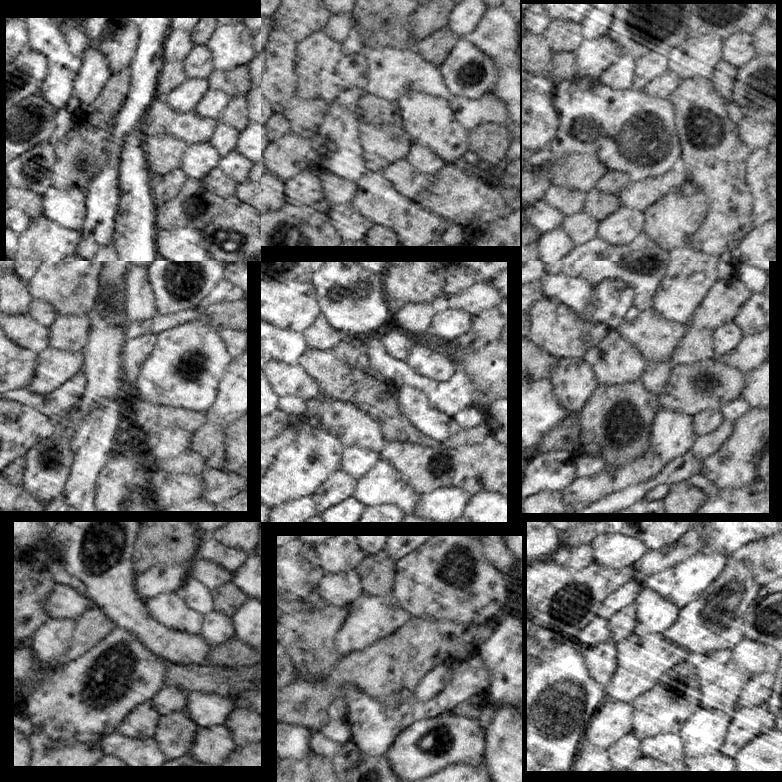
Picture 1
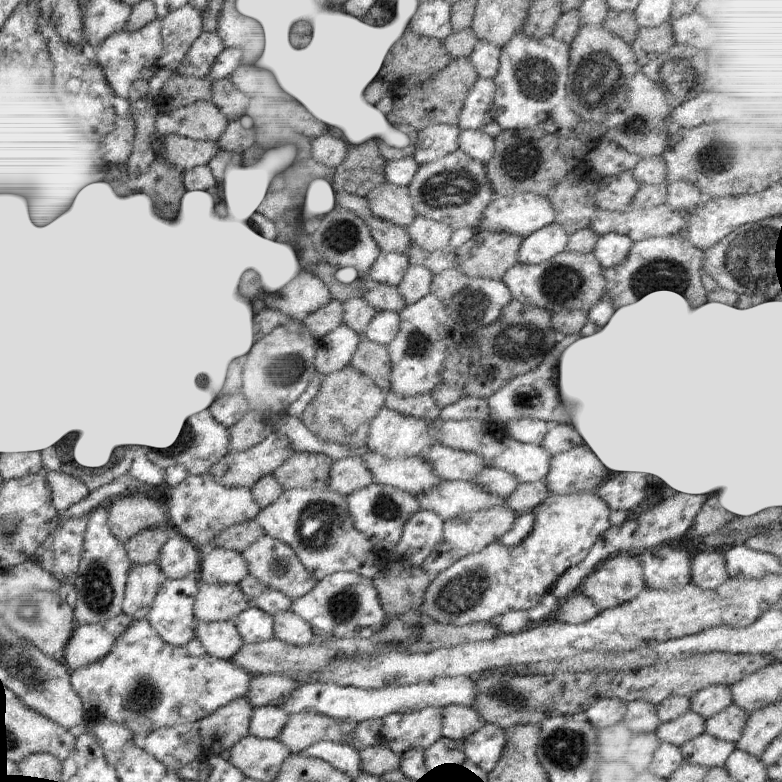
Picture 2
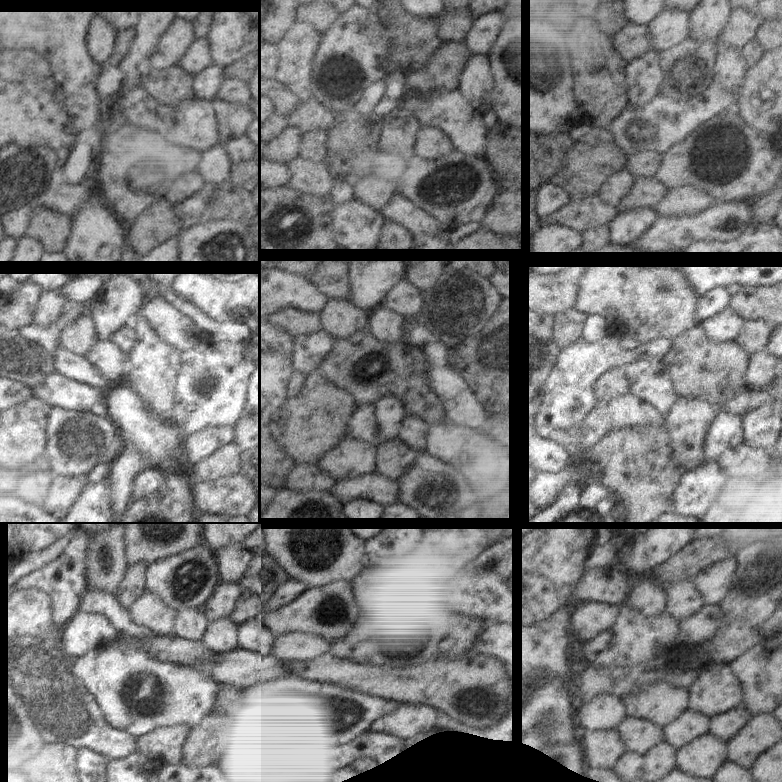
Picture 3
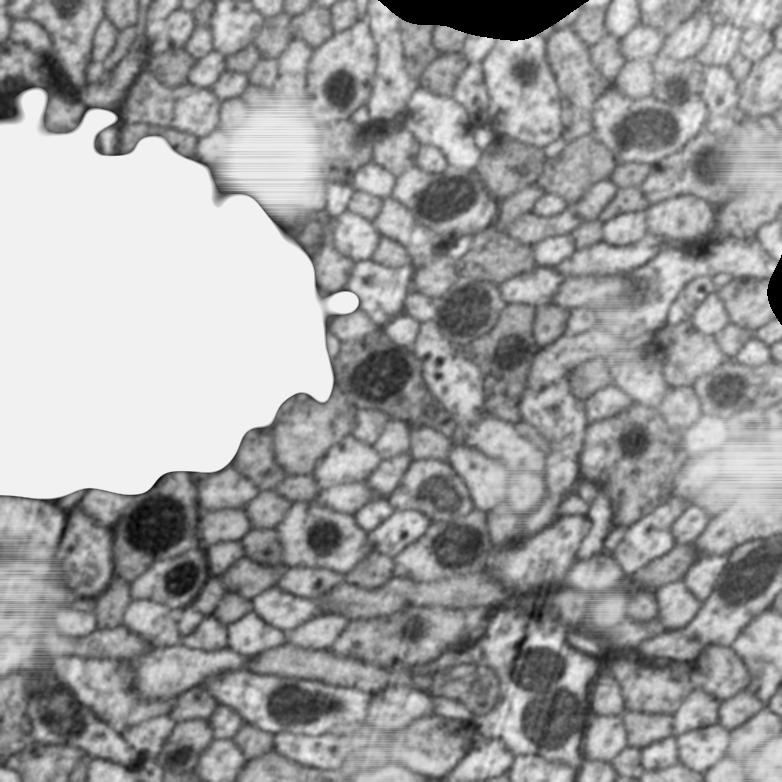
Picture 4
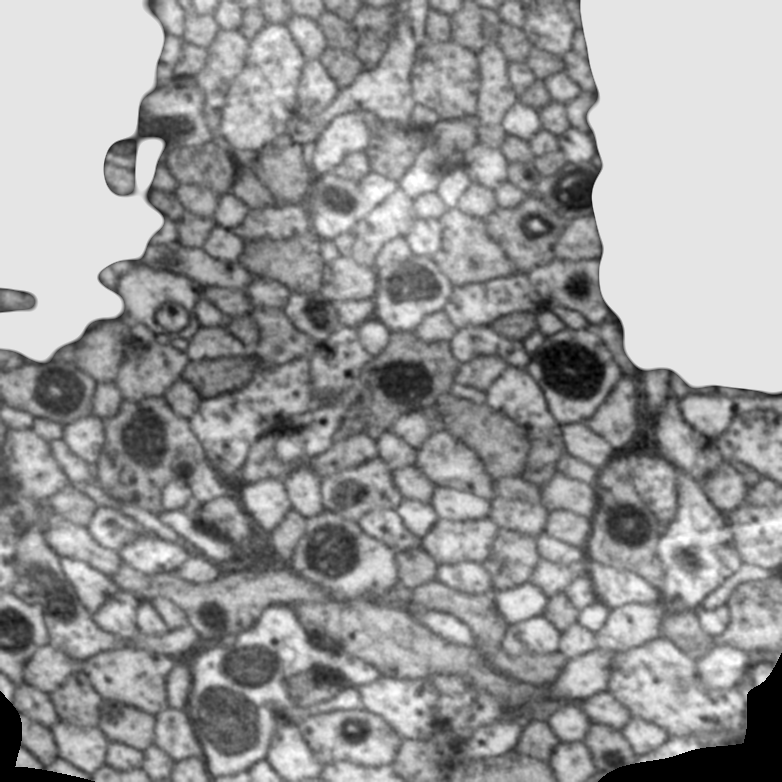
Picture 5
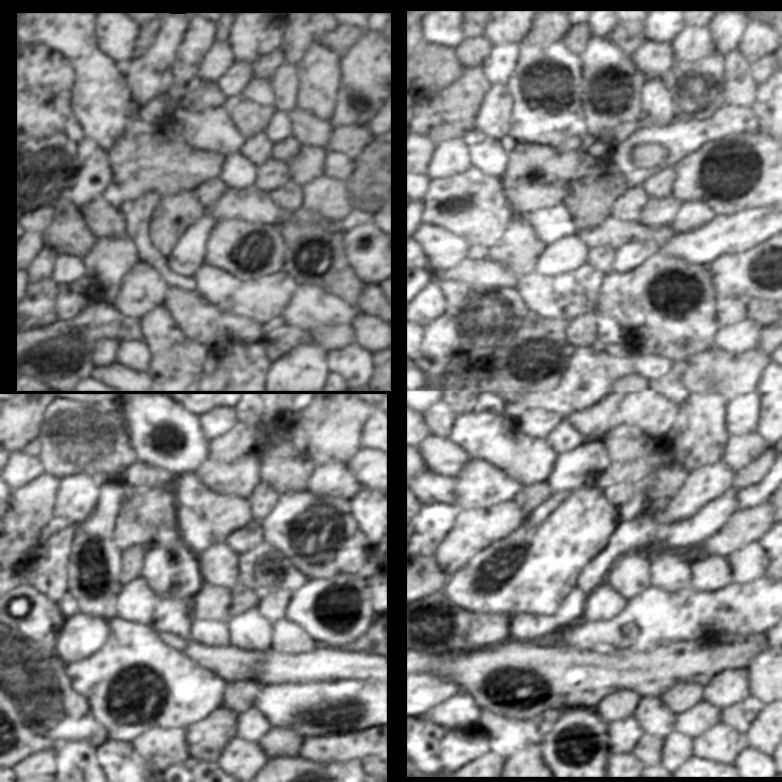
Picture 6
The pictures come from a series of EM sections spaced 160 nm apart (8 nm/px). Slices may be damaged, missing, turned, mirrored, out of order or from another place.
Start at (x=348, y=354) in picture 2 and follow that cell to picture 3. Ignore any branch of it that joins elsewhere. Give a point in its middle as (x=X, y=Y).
(x=309, y=351)

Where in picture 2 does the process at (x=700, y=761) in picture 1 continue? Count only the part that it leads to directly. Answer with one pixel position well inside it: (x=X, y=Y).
(x=749, y=771)

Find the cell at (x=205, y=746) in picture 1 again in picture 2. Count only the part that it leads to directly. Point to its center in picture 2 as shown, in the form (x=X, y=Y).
(x=259, y=760)

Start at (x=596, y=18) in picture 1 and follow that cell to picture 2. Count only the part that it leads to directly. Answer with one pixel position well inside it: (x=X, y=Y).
(x=656, y=7)

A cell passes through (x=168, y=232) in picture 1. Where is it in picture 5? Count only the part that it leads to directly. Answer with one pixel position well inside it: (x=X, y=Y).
(x=582, y=239)

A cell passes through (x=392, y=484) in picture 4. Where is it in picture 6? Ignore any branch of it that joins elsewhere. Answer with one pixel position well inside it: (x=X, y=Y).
(x=444, y=457)

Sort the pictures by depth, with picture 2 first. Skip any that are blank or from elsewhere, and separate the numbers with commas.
2, 6, 3, 4, 5, 1

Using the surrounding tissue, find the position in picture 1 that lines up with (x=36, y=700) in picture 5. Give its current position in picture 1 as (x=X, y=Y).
(x=750, y=689)

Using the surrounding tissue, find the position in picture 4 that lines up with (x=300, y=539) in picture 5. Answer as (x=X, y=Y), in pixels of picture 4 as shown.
(x=481, y=539)

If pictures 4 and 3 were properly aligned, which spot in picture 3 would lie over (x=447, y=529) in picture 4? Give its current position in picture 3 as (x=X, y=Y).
(x=437, y=536)

